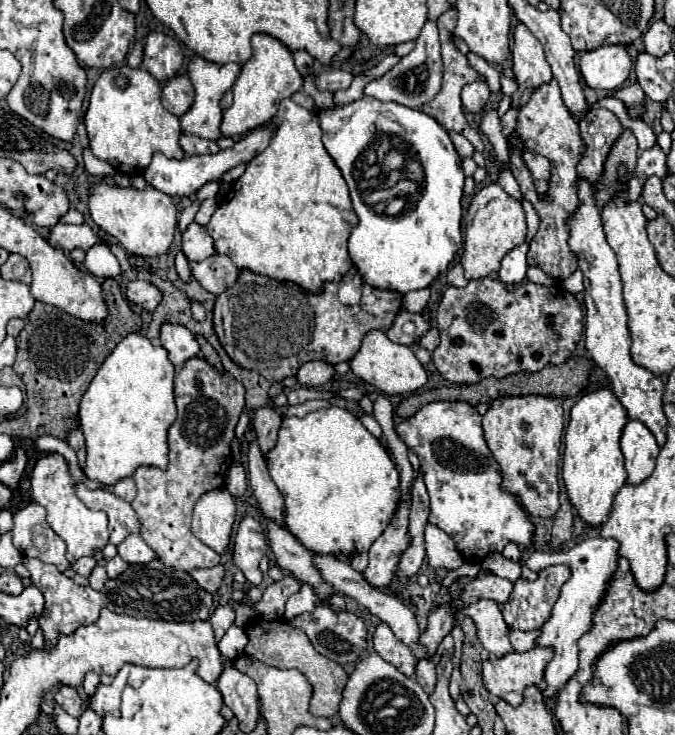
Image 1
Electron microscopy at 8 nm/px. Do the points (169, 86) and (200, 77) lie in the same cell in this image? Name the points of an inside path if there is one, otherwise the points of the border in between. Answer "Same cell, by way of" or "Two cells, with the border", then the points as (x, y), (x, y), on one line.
Two cells, with the border (179, 117), (183, 116), (191, 108), (195, 95), (193, 85), (187, 75)

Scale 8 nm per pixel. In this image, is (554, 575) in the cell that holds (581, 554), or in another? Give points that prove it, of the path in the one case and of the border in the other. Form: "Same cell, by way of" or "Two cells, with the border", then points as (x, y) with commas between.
Two cells, with the border (538, 573), (554, 565), (565, 565), (571, 570), (571, 577), (563, 584), (551, 617), (541, 626), (540, 630)

